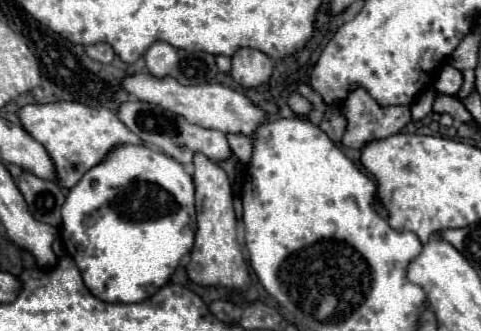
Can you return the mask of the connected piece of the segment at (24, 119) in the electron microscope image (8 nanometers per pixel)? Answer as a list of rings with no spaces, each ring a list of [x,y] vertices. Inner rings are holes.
[[[49,102],[49,104],[27,104],[19,112],[21,126],[49,152],[55,166],[55,184],[59,188],[73,188],[77,180],[95,164],[115,144],[141,144],[141,140],[121,124],[117,114],[109,108],[89,108],[77,102]]]

